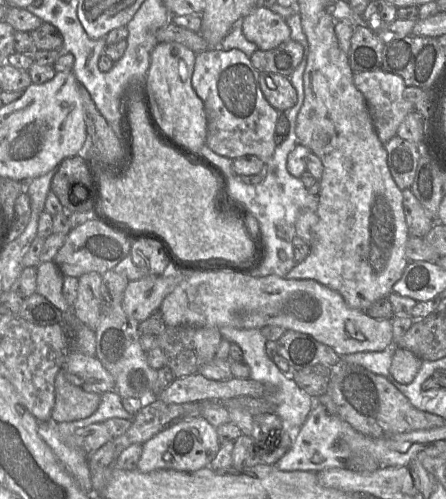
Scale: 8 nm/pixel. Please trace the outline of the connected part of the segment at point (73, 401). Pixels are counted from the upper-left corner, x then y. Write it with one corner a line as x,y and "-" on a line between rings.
63,369
55,379
55,405
52,410
53,422
69,422
91,416
99,407
101,395
84,391
71,384

